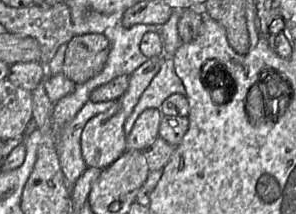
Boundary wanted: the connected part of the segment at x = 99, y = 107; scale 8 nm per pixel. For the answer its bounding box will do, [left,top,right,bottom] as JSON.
[56,100,114,188]

